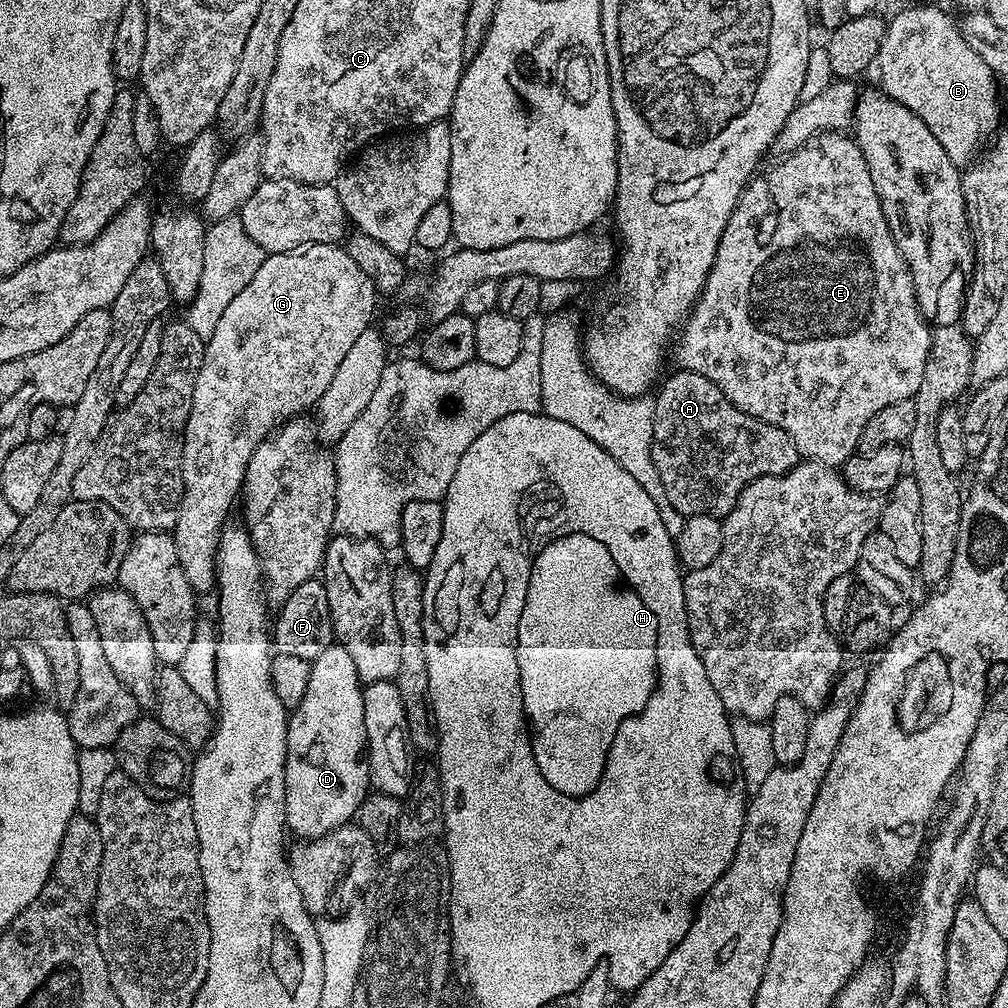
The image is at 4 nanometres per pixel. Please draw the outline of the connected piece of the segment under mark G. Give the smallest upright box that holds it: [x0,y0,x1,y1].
[170,244,378,593]

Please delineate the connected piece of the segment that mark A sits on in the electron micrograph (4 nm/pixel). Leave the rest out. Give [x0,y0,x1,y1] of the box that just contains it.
[652,370,802,518]

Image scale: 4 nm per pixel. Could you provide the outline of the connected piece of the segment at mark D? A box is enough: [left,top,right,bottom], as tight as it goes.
[284,642,370,842]

